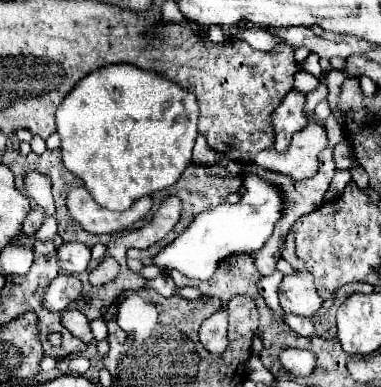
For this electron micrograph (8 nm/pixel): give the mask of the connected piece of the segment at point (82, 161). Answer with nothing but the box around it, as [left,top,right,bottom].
[56,64,198,210]

